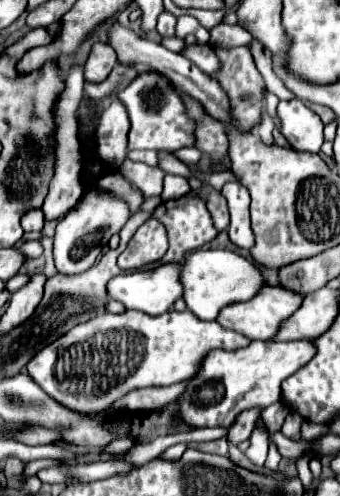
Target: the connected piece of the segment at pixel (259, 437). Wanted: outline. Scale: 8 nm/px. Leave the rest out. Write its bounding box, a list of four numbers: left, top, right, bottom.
[246,429,268,467]

